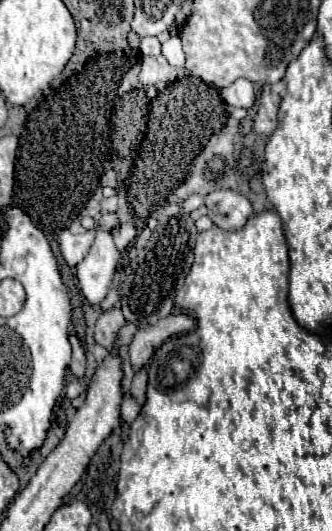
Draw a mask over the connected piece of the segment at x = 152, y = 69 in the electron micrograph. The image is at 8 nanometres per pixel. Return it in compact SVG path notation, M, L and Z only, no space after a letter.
M154 56L154 58L146 58L142 62L142 70L140 70L140 82L142 84L152 84L156 88L162 88L164 84L168 84L170 80L176 78L174 68L166 62L164 56Z

